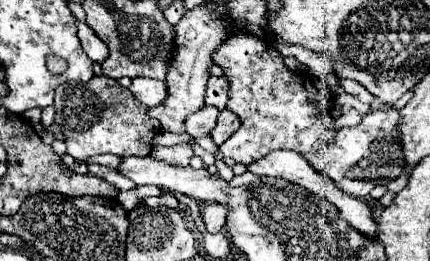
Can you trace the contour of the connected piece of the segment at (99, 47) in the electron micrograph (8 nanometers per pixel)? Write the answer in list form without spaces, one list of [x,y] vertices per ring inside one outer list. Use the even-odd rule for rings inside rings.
[[[77,22],[77,30],[85,54],[95,62],[103,62],[103,58],[107,58],[107,46],[97,38],[97,34],[85,22]]]

